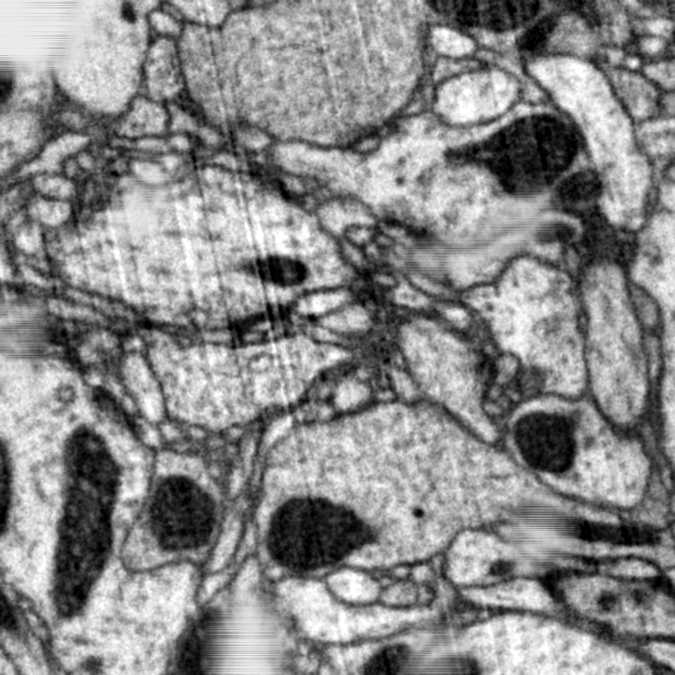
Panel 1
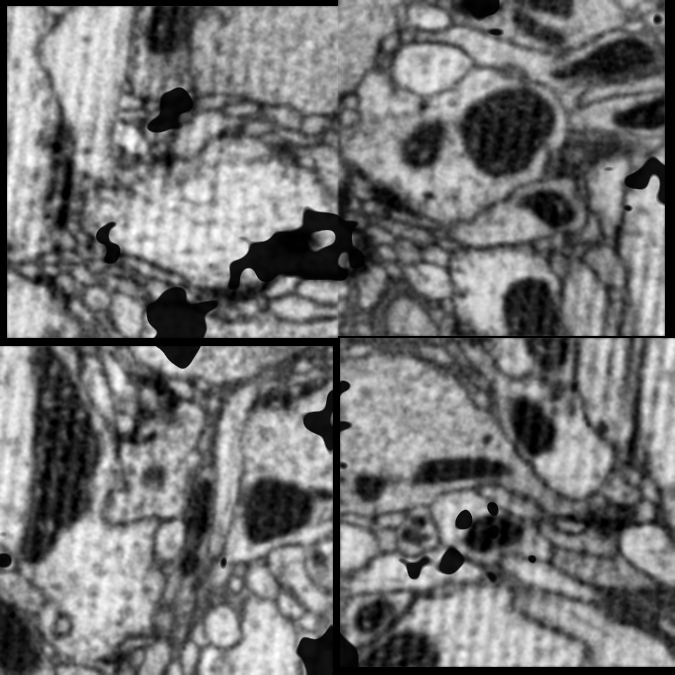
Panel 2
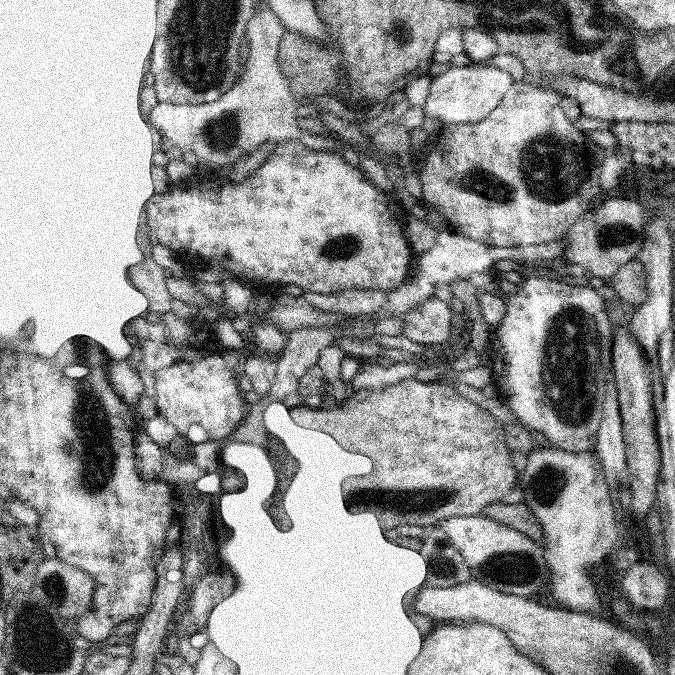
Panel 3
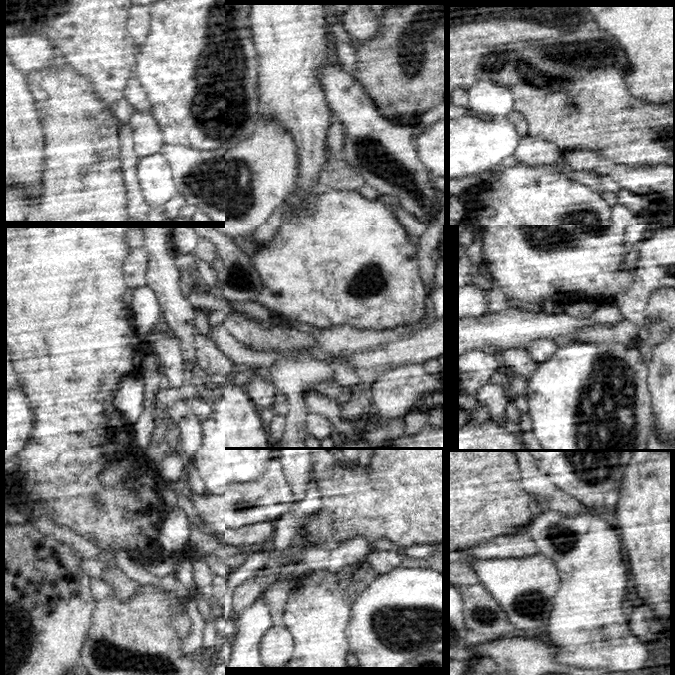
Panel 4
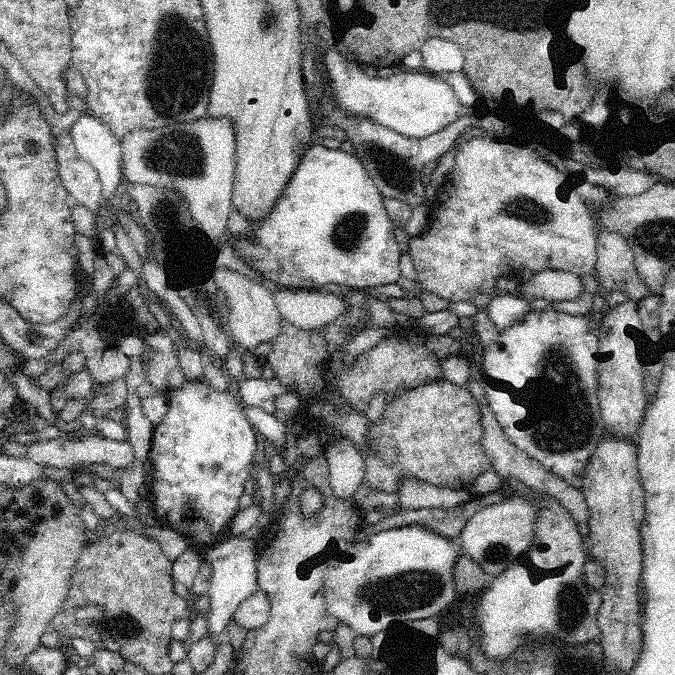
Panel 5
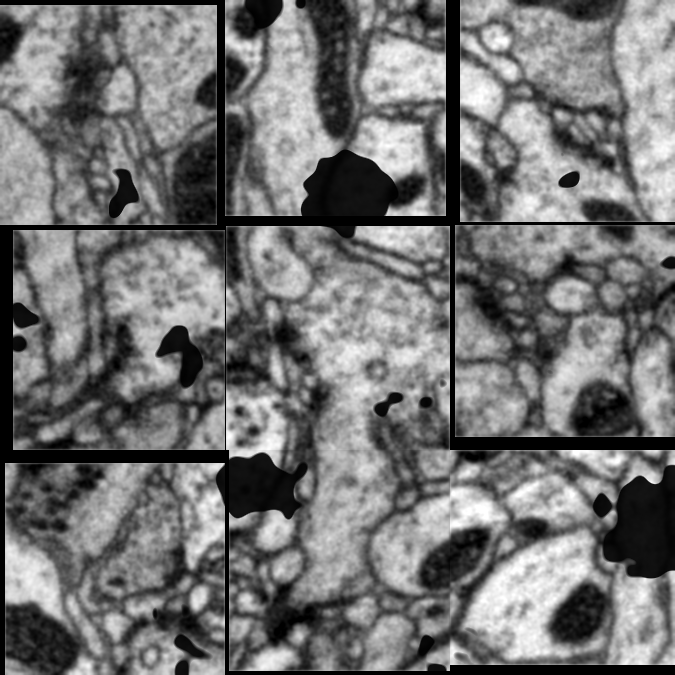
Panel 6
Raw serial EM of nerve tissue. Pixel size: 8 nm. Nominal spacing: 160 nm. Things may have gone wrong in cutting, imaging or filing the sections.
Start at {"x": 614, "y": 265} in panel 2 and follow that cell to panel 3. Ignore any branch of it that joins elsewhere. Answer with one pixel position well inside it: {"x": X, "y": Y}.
{"x": 630, "y": 284}

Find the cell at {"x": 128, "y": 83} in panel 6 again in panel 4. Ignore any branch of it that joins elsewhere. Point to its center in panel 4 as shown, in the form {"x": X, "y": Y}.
{"x": 155, "y": 175}

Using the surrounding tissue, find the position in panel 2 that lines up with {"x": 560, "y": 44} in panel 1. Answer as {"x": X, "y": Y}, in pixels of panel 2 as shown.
{"x": 535, "y": 6}

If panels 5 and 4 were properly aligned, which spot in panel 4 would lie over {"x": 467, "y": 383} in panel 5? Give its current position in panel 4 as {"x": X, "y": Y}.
{"x": 521, "y": 427}

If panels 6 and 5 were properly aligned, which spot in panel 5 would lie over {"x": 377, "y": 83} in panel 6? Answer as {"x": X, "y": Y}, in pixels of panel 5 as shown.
{"x": 333, "y": 118}

